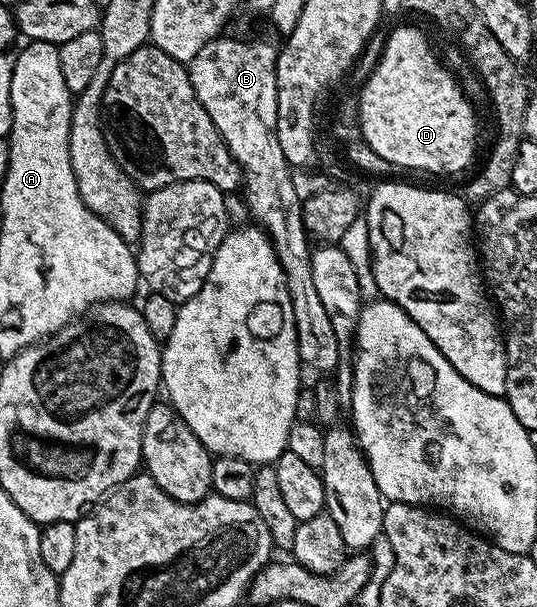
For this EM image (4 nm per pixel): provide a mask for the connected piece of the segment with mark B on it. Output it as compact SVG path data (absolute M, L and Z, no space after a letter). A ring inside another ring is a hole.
M220 36L212 42L207 42L205 48L201 48L201 52L197 52L195 59L189 63L193 92L197 92L197 100L201 100L205 112L209 112L209 120L217 124L217 132L221 132L229 152L242 168L244 183L241 194L246 201L247 210L254 225L271 239L275 255L283 269L297 332L295 352L298 361L302 365L304 362L309 369L316 370L316 375L327 376L338 366L337 339L332 321L329 320L329 315L317 296L316 285L313 284L313 268L310 266L313 246L303 223L303 199L297 196L296 175L285 158L285 152L281 152L280 141L277 138L277 46L271 42L246 42L243 38L227 37Z

